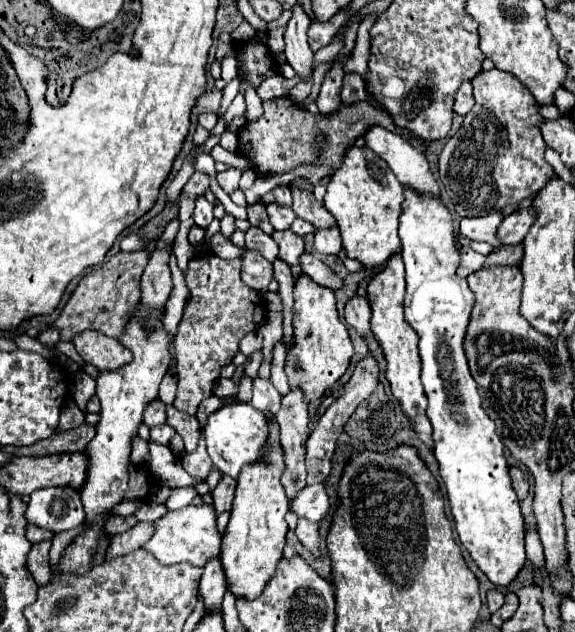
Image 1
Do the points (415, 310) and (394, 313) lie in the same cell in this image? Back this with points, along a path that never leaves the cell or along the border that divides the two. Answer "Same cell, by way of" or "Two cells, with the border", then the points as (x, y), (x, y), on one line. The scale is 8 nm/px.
Two cells, with the border (401, 254), (405, 265), (404, 313), (406, 321), (414, 328), (419, 337), (421, 380), (424, 390)

